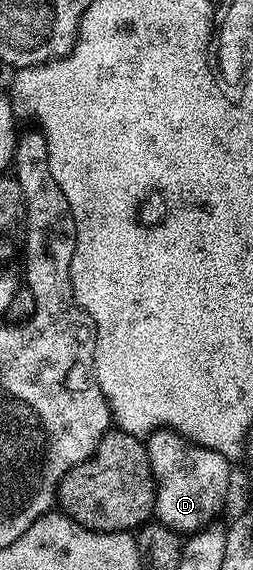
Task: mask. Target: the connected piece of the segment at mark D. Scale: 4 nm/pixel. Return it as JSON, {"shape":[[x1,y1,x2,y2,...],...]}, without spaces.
{"shape":[[157,430,148,435,145,450,149,454,149,463,153,473,153,482,157,486,157,499,153,505,156,521,161,525,177,531,182,536,192,536,198,531,206,529,221,514,225,501,229,498,229,466,230,459,224,458,219,452,211,448,197,446,188,442,183,436,173,430]]}

